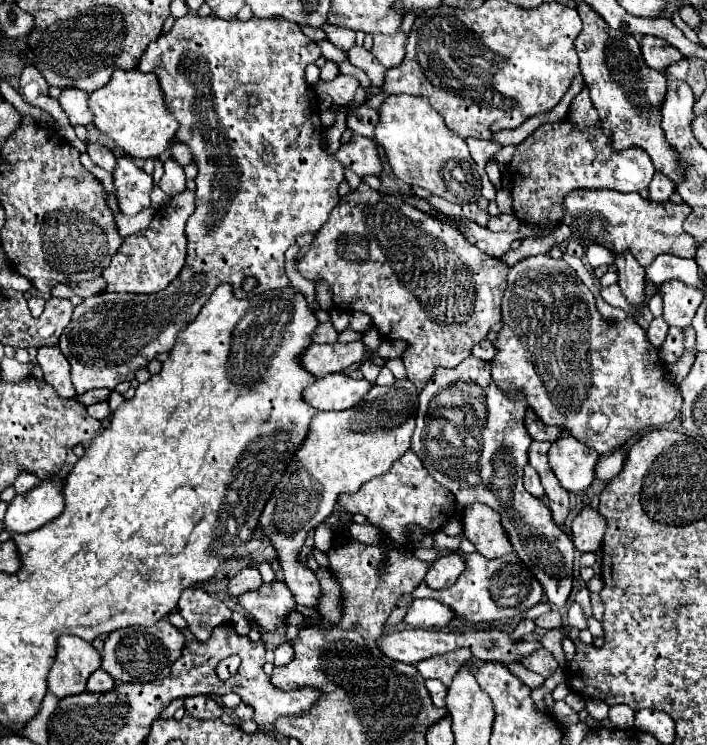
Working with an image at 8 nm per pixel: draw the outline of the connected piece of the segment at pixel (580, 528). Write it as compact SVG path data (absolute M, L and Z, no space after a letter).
M583 507L571 523L571 537L573 537L577 551L581 553L599 551L605 529L607 529L607 521L599 515L599 511L591 507Z

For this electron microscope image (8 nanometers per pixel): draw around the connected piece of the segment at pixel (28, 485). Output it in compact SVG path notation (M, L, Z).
M23 473L21 477L17 477L17 481L15 481L15 491L17 491L17 495L23 495L23 493L27 493L27 491L31 491L33 487L37 487L41 483L41 479L37 479L37 475L33 477L33 475L29 475L29 473Z

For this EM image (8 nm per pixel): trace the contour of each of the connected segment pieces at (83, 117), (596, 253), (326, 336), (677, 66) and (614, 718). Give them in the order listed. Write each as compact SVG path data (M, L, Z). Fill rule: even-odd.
M63 89L61 95L59 95L59 103L63 107L63 111L67 113L70 124L75 127L78 125L86 126L93 120L93 114L87 105L87 99L89 95L85 91L79 91L79 89Z
M589 245L589 249L587 249L587 261L589 261L589 265L591 267L601 267L601 265L613 265L613 255L611 255L611 251L607 249L607 247L603 247L603 245Z
M319 323L315 333L311 335L313 343L337 343L337 331L333 329L333 325L327 323Z
M683 57L681 61L677 61L677 63L671 63L671 65L667 67L665 75L673 77L673 79L681 79L681 81L685 81L685 75L687 75L687 67L689 67L689 59L687 59L687 57Z
M613 705L609 709L609 721L611 725L617 725L617 729L629 729L635 721L635 711L627 705Z

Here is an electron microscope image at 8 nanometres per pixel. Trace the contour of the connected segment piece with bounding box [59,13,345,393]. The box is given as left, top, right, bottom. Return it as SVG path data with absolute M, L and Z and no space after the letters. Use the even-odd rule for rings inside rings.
M187 13L185 17L175 21L175 25L171 27L169 33L163 33L157 41L149 43L149 47L145 49L145 53L139 61L139 71L157 75L165 107L179 121L179 129L175 133L175 139L189 147L189 151L193 155L193 161L197 165L197 171L199 171L197 177L195 177L195 183L197 183L195 211L187 219L187 229L185 229L185 235L187 235L187 261L185 261L185 267L181 269L181 275L177 275L177 279L165 291L159 291L153 297L135 295L135 293L101 293L101 295L93 295L93 297L83 299L83 303L79 303L75 307L73 317L71 317L69 325L65 327L61 339L59 339L59 347L61 347L63 355L67 357L67 361L71 363L71 381L73 381L73 387L75 387L77 393L85 393L85 391L95 389L95 387L113 389L117 383L133 381L133 375L135 375L137 369L147 367L149 361L153 361L157 355L169 353L173 349L177 335L199 315L201 307L207 303L207 299L211 297L211 293L215 291L217 285L229 283L233 287L233 295L237 295L237 299L247 299L247 297L253 297L253 295L261 295L269 289L285 289L289 285L289 279L285 275L285 251L291 245L295 245L297 235L317 233L321 229L321 225L327 221L331 209L339 203L337 187L345 179L345 169L341 167L341 163L337 163L337 159L327 155L325 149L321 147L323 125L319 121L317 97L315 97L315 89L305 81L305 67L309 63L317 61L319 57L321 57L321 49L317 47L317 43L311 41L309 37L305 37L303 31L295 23L289 23L285 19L251 19L251 21L243 23L239 19L229 19L227 21L227 19L219 19L219 17L211 19L211 17L199 17L195 13ZM255 93L257 93L257 105L249 105L249 97L255 95ZM245 277L255 277L259 281L259 285L251 293L245 293L241 289L241 281Z

